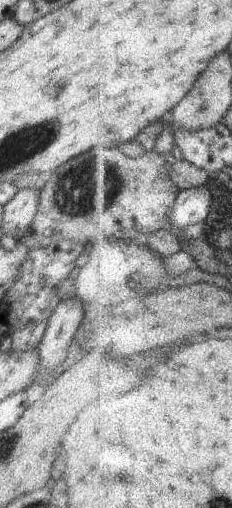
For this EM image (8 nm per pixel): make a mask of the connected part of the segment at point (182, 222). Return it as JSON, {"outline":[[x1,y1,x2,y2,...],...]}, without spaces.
{"outline":[[208,186,182,189,172,214,176,230,205,222,211,214,211,204,213,204,213,194]]}

